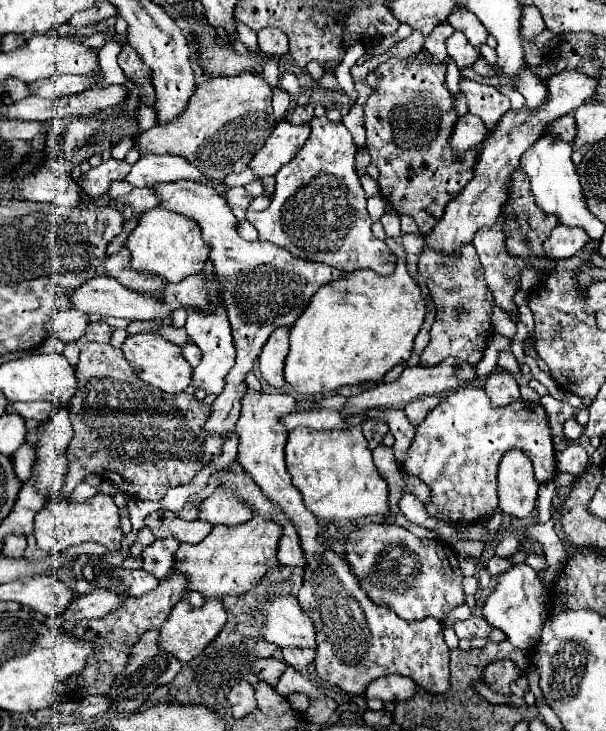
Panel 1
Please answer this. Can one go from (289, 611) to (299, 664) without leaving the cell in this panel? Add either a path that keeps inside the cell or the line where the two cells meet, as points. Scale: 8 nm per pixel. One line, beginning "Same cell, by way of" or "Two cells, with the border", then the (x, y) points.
Two cells, with the border (281, 649), (287, 647), (316, 649)

